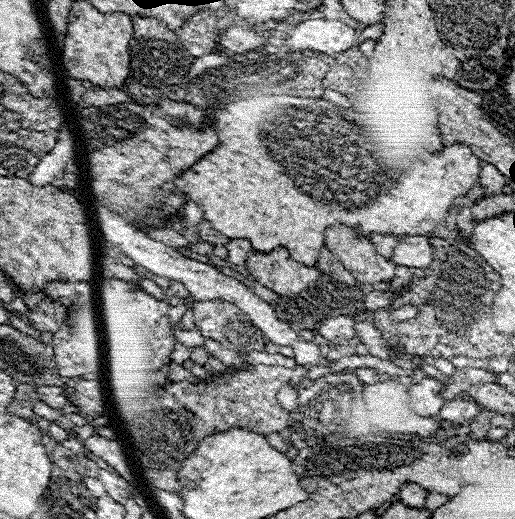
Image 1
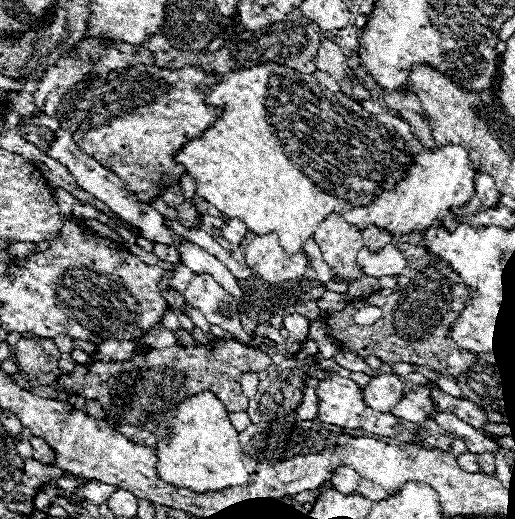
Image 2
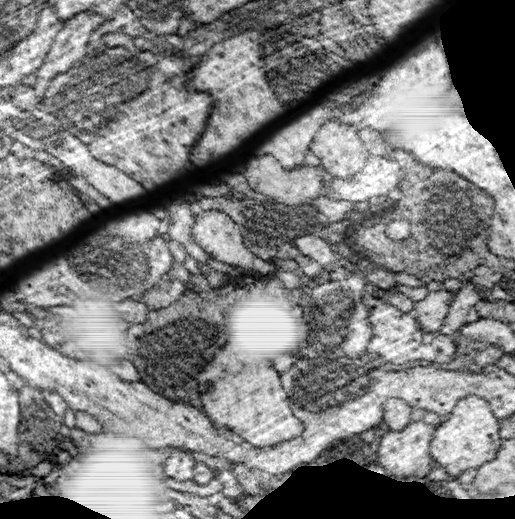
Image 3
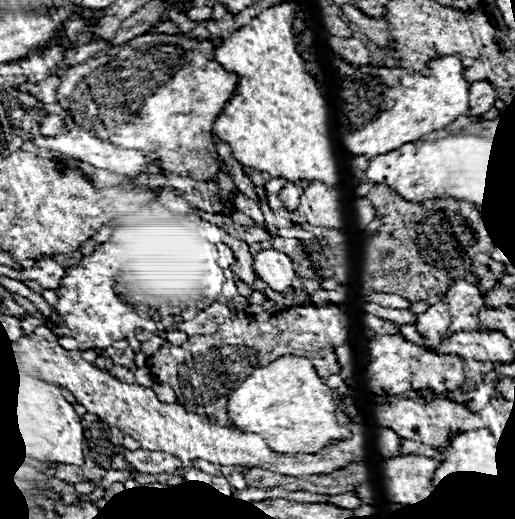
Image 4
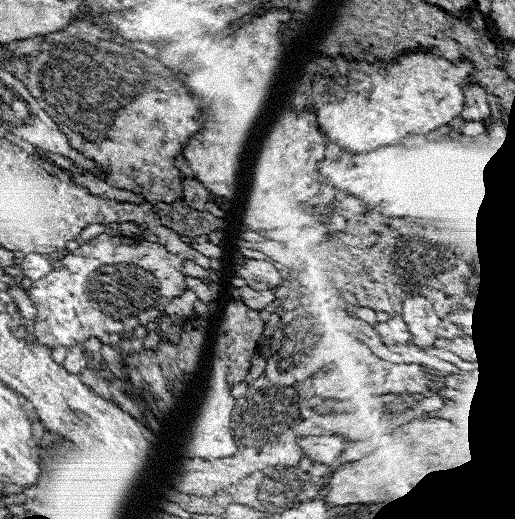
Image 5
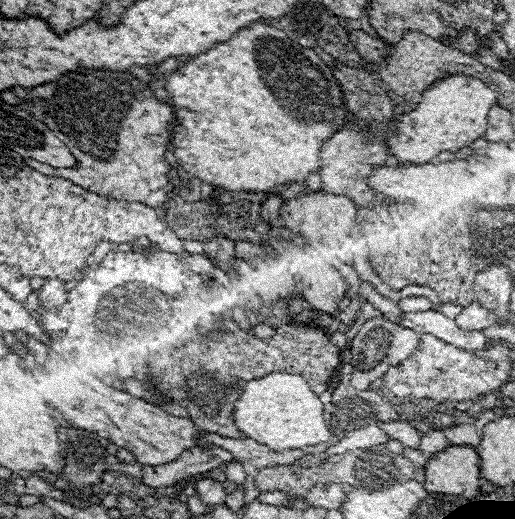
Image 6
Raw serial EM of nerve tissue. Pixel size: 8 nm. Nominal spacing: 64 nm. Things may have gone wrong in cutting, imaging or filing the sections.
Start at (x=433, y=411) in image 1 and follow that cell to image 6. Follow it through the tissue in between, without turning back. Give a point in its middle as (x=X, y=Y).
(x=473, y=319)

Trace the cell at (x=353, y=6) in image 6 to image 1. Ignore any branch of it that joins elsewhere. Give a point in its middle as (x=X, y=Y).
(x=332, y=38)

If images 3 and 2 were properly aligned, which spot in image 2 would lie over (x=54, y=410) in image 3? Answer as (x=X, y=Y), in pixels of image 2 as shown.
(x=15, y=438)

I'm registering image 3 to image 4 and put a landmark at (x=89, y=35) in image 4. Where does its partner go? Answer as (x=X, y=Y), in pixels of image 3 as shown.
(x=62, y=40)

